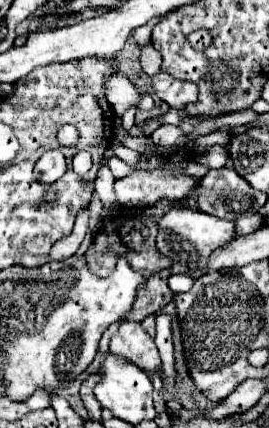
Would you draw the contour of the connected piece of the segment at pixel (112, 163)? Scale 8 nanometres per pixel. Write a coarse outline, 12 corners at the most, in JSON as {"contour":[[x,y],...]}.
{"contour":[[115,156],[109,160],[109,168],[115,178],[123,178],[133,172],[123,160]]}

